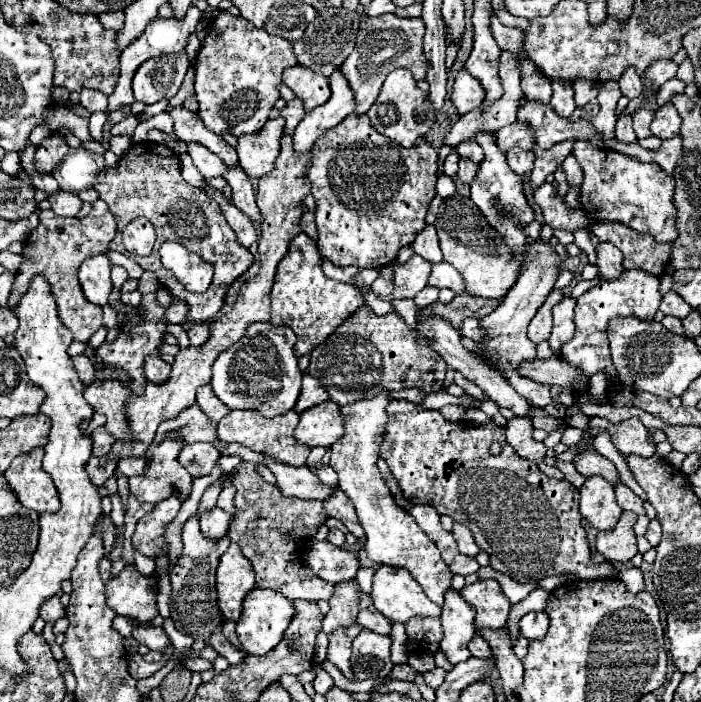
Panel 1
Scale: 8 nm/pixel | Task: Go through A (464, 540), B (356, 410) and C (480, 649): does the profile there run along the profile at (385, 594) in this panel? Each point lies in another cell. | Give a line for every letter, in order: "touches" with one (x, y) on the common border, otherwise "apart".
A: apart
B: touches (415, 581)
C: apart

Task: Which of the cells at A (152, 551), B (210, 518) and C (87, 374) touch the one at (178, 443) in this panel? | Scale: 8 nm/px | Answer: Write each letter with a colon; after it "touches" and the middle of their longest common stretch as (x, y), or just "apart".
A: touches (169, 497)
B: apart
C: apart

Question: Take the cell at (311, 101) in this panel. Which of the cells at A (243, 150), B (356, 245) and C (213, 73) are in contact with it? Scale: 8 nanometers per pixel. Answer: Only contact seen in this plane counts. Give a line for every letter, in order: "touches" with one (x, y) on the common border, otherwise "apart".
A: apart
B: apart
C: touches (284, 69)

